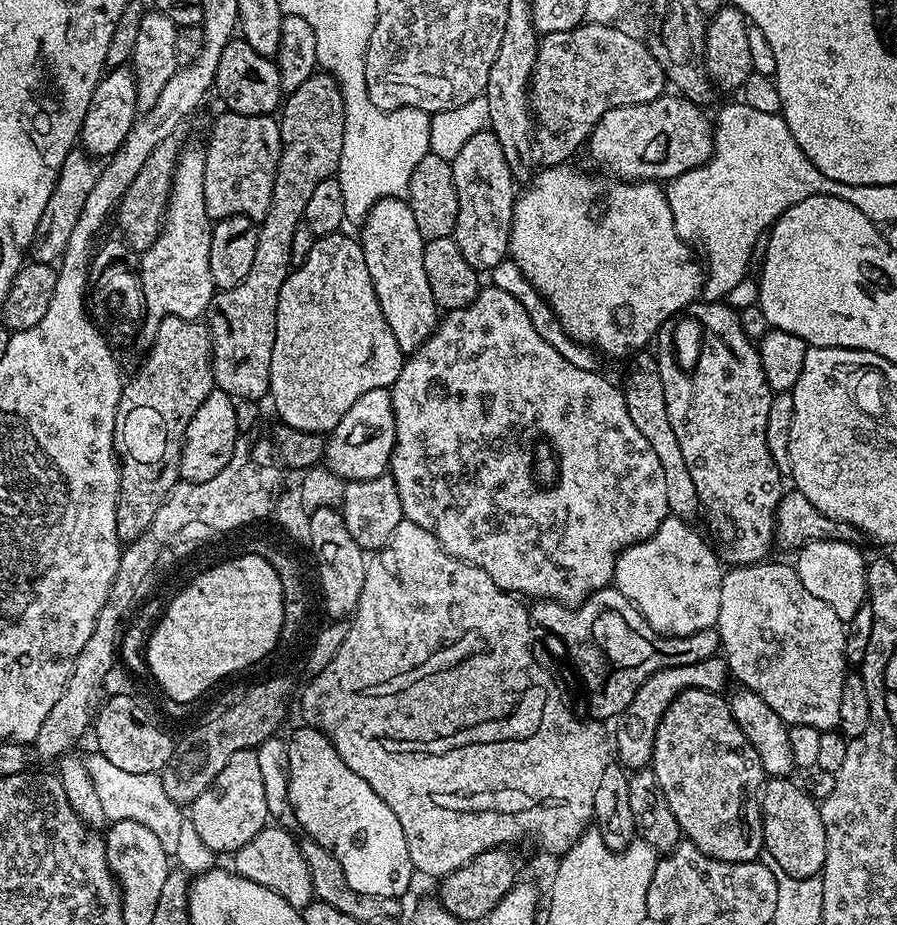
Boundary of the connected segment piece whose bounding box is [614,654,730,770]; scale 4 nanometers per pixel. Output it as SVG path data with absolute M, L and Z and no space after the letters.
M720 654L690 666L663 668L648 676L646 682L642 682L642 686L634 694L630 704L618 717L620 725L617 726L616 732L614 728L615 759L628 770L649 767L652 762L654 738L658 734L658 722L662 722L662 714L670 706L676 693L684 692L687 688L705 688L711 692L723 693L728 680L730 681L728 661Z

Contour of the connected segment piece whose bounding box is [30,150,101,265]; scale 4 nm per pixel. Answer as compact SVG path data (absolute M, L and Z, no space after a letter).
M83 150L66 154L66 162L62 162L56 185L50 194L50 202L46 202L46 210L42 210L42 218L34 230L30 256L35 263L55 265L63 256L66 242L70 242L70 230L74 230L74 222L78 222L82 206L86 206L86 198L89 197L90 190L94 190L100 170L101 165Z

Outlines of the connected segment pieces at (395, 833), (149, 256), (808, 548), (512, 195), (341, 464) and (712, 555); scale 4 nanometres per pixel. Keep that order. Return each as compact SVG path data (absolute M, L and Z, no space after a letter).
M300 726L293 734L288 745L288 802L291 815L296 815L298 823L304 827L304 836L318 842L334 858L338 858L338 866L342 866L342 874L346 874L346 882L354 886L360 894L375 896L403 897L403 892L412 884L414 869L410 862L410 850L406 850L406 834L402 834L402 825L394 818L394 810L342 762L338 750L331 740L311 726Z
M181 147L168 195L168 211L164 213L164 226L156 241L138 260L140 288L144 292L144 306L149 317L177 316L183 320L200 320L208 311L208 303L214 295L210 278L210 238L214 221L206 210L205 178L205 149Z
M815 540L799 549L797 556L800 557L794 560L802 586L806 586L814 598L826 602L826 606L830 606L830 610L834 610L834 614L838 614L838 618L845 622L858 614L868 598L868 570L860 550L857 545L841 540Z
M490 130L474 134L450 163L454 190L458 190L458 222L454 233L458 250L462 250L462 258L466 258L477 273L491 273L492 268L509 255L508 239L518 199L518 182L512 176L498 138Z
M387 388L369 390L354 402L354 406L350 406L350 410L346 410L346 414L342 414L342 422L327 433L323 463L329 472L345 482L378 478L389 471L395 441L391 391Z
M669 516L658 530L642 543L625 548L616 560L613 581L624 596L630 598L636 608L660 635L685 636L698 630L713 627L721 606L721 578L724 573L717 551L709 546L681 518Z

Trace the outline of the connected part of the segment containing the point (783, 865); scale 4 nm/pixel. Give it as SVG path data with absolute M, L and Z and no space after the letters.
M772 778L762 789L764 846L767 855L772 855L771 863L783 875L805 880L807 876L823 873L828 843L819 803L794 781L792 778Z

